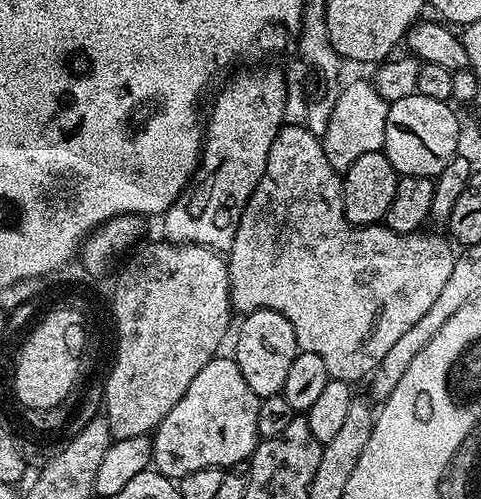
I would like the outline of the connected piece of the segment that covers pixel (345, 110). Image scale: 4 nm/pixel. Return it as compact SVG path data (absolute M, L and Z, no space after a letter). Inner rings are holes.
M353 81L343 91L337 93L336 103L331 113L331 119L327 125L325 133L321 137L325 155L330 165L340 173L347 171L353 161L357 161L362 153L380 151L385 139L385 121L388 120L388 109L390 104L386 103L376 90L372 82Z

